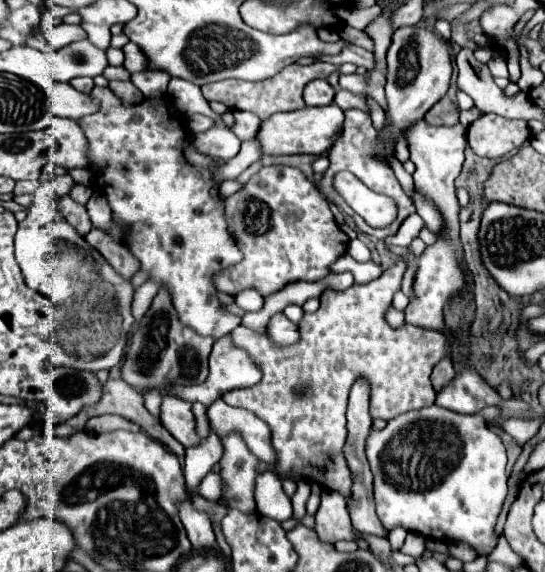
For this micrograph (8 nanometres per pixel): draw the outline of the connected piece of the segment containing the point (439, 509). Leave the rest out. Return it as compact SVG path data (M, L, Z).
M428 406L400 414L392 418L384 430L370 432L366 438L366 456L374 474L376 514L388 532L402 526L404 530L426 538L466 542L478 554L490 554L496 548L498 536L494 528L508 494L508 476L504 472L506 450L500 438L486 426L486 416L496 414L496 408L466 416L448 412L440 406Z

